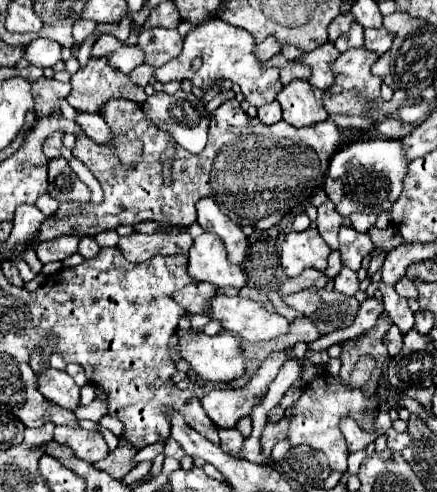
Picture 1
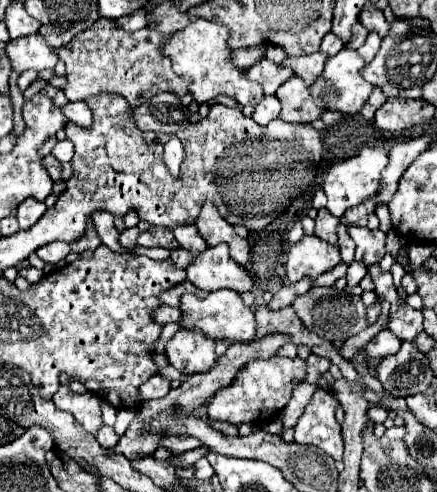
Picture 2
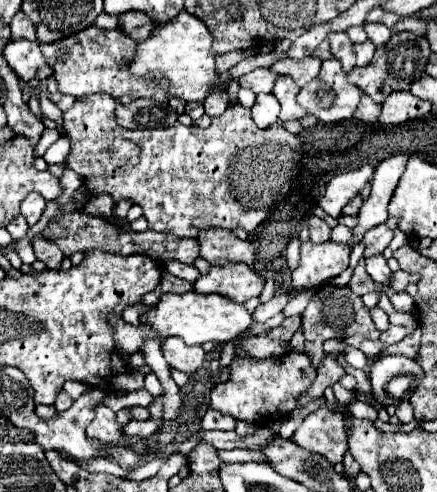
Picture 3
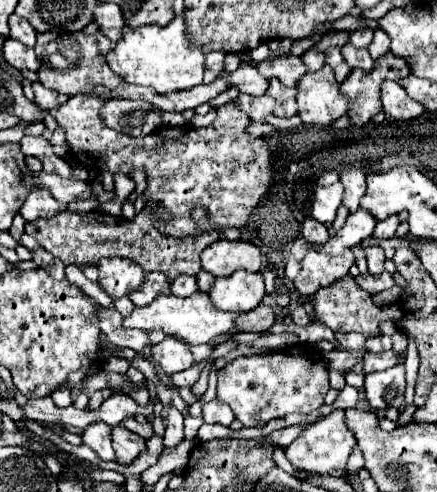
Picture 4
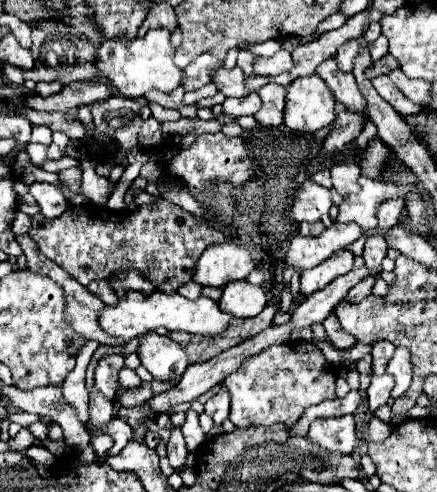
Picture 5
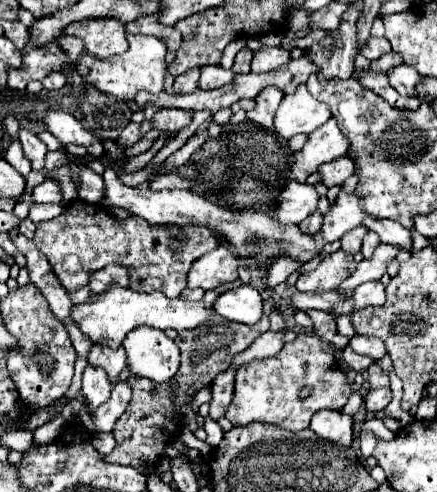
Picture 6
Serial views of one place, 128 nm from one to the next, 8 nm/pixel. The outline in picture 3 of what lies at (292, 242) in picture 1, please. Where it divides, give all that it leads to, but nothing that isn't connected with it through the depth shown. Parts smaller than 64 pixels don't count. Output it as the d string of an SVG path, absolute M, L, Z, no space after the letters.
M332 240L324 244L304 242L300 264L292 270L292 286L296 290L314 288L346 270L350 246Z

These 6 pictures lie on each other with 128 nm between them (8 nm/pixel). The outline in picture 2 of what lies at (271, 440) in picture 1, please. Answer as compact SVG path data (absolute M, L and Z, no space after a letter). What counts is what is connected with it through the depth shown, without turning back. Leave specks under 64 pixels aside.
M302 382L302 384L294 390L290 402L288 402L288 404L284 406L284 410L282 410L282 420L280 420L280 422L282 422L282 428L294 428L294 426L296 426L300 414L304 412L306 404L310 402L314 390L316 390L316 386L314 386L314 384L306 384L306 382Z

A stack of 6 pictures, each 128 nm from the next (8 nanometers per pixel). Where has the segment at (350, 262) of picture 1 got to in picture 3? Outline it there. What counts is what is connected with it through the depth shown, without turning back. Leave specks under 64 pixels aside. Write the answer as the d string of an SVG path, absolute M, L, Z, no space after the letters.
M384 224L376 226L376 228L370 228L364 236L362 236L362 242L364 242L364 258L370 258L370 256L376 256L376 254L382 254L390 240L392 240L392 230L388 230Z

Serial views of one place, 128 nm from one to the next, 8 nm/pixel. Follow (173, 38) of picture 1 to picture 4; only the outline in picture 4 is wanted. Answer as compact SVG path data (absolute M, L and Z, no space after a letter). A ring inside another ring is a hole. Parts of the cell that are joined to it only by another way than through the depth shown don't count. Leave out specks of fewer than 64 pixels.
M74 32L74 34L38 34L38 42L34 46L38 58L42 60L42 66L38 70L38 78L40 82L50 88L56 90L60 94L66 96L76 96L76 94L92 94L98 86L102 86L104 90L116 90L120 84L124 84L124 80L120 80L120 76L116 76L116 72L112 72L108 68L106 62L106 54L116 48L116 42L112 42L110 38L106 38L102 32L96 34L84 34L84 32ZM52 54L62 54L66 58L66 62L74 62L64 70L58 68L50 68L50 56Z

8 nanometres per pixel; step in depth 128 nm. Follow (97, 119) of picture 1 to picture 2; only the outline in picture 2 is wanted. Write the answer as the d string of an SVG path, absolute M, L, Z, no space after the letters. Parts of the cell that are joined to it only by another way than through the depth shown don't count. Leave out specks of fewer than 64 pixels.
M68 102L64 108L62 108L64 116L74 122L76 126L82 126L82 128L88 128L88 124L92 124L92 112L90 108L86 106L86 102Z

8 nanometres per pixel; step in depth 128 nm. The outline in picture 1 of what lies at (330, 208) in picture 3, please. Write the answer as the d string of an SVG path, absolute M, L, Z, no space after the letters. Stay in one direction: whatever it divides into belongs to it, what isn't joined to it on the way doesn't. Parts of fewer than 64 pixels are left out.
M362 140L344 146L330 160L330 168L324 180L324 190L342 216L356 212L382 214L392 208L404 188L404 176L408 176L408 156L402 140Z

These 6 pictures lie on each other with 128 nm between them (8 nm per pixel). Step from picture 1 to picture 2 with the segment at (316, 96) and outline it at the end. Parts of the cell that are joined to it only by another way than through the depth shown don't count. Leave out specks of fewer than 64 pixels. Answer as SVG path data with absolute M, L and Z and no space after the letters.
M292 76L288 82L284 82L278 88L276 98L282 104L280 118L284 122L306 124L306 122L318 120L320 114L324 112L322 108L316 106L316 102L312 100L312 94L310 94L308 86L298 76Z

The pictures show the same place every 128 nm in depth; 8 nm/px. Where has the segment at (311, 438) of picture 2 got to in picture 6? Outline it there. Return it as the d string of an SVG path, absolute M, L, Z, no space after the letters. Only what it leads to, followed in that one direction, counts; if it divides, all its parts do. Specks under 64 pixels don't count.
M320 410L312 416L310 430L332 444L340 444L350 448L352 446L352 416L336 412L336 410Z

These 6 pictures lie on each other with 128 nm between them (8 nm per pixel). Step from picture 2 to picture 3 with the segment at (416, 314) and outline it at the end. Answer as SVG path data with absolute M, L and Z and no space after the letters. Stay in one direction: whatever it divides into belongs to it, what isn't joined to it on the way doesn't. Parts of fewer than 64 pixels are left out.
M390 326L380 334L380 340L386 344L396 344L406 336L406 326Z

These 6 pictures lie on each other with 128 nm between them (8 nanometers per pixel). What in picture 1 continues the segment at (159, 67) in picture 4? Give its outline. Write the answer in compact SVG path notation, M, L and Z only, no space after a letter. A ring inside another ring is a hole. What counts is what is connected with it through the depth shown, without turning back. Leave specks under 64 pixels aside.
M220 18L216 20L208 20L208 24L200 24L194 30L190 30L184 38L184 48L180 52L178 58L170 60L168 64L164 64L162 68L156 68L154 78L162 84L166 82L182 82L182 80L190 80L194 86L210 86L214 80L230 80L232 84L238 84L242 88L244 98L260 108L266 102L272 102L272 96L282 88L280 82L280 70L278 68L262 68L260 60L254 54L256 48L256 40L250 32L236 28ZM200 56L202 58L202 68L194 70L190 68L192 60Z

